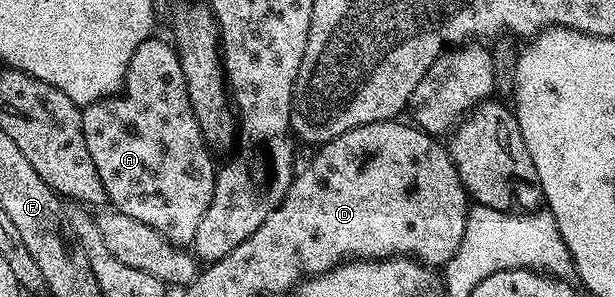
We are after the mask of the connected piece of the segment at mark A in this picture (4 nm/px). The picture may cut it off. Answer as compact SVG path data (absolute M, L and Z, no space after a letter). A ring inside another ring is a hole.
M152 35L140 43L132 63L128 63L121 90L82 109L84 143L88 143L88 155L92 155L100 183L104 183L107 202L117 212L148 223L148 227L160 231L172 244L186 247L193 242L196 227L200 227L200 219L204 219L204 211L212 203L216 161L210 158L212 150L196 123L175 46L166 41L157 41L157 36Z

